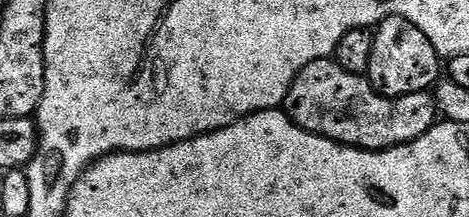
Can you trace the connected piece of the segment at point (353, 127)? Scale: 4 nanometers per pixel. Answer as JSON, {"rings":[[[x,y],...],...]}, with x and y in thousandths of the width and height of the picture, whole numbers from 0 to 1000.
{"rings":[[[689,267],[644,313],[614,410],[610,521],[629,581],[642,581],[652,608],[701,636],[727,673],[804,700],[868,673],[934,558],[930,461],[919,429],[827,452],[804,433],[783,355],[738,332],[738,313],[708,267]]]}

